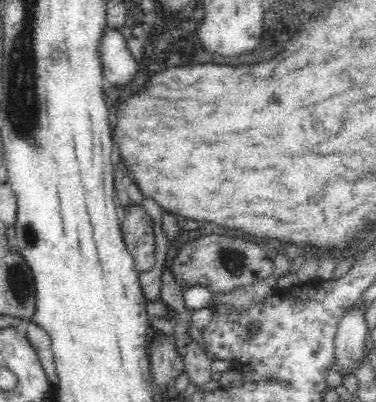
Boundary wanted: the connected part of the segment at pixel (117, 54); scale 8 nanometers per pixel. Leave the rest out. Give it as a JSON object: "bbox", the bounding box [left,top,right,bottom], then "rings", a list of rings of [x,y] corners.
{"bbox":[97,26,138,85],"rings":[[[114,26],[105,27],[97,52],[102,62],[101,70],[106,84],[128,85],[136,77],[138,65],[128,50],[126,39]]]}

